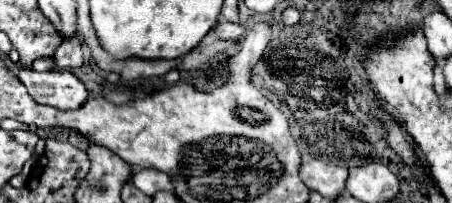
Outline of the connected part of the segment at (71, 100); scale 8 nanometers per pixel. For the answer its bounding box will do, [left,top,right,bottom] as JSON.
[18,69,88,111]

